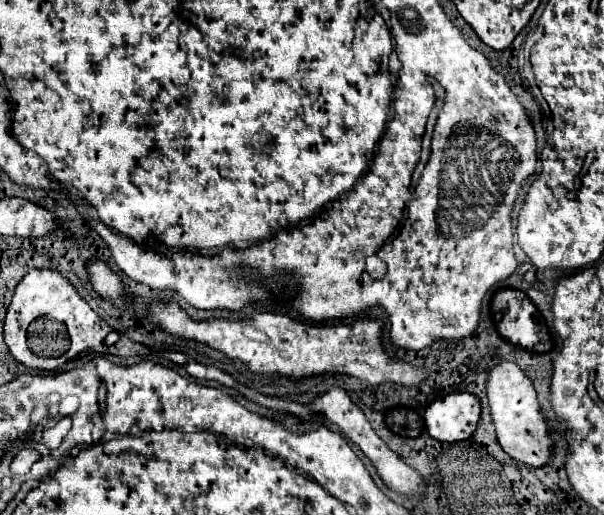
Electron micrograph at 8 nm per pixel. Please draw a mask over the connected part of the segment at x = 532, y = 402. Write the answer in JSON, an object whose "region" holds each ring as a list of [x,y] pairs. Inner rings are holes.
{"region":[[[500,362],[490,370],[486,390],[496,438],[502,450],[518,462],[544,466],[552,452],[552,440],[548,438],[548,426],[544,416],[540,414],[540,406],[530,378],[514,362]]]}

